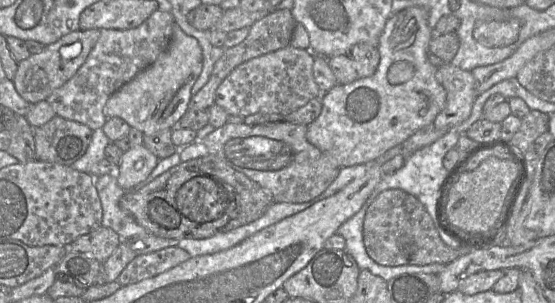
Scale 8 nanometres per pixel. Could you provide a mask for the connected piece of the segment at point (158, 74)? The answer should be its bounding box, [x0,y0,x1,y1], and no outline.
[104,22,203,135]

